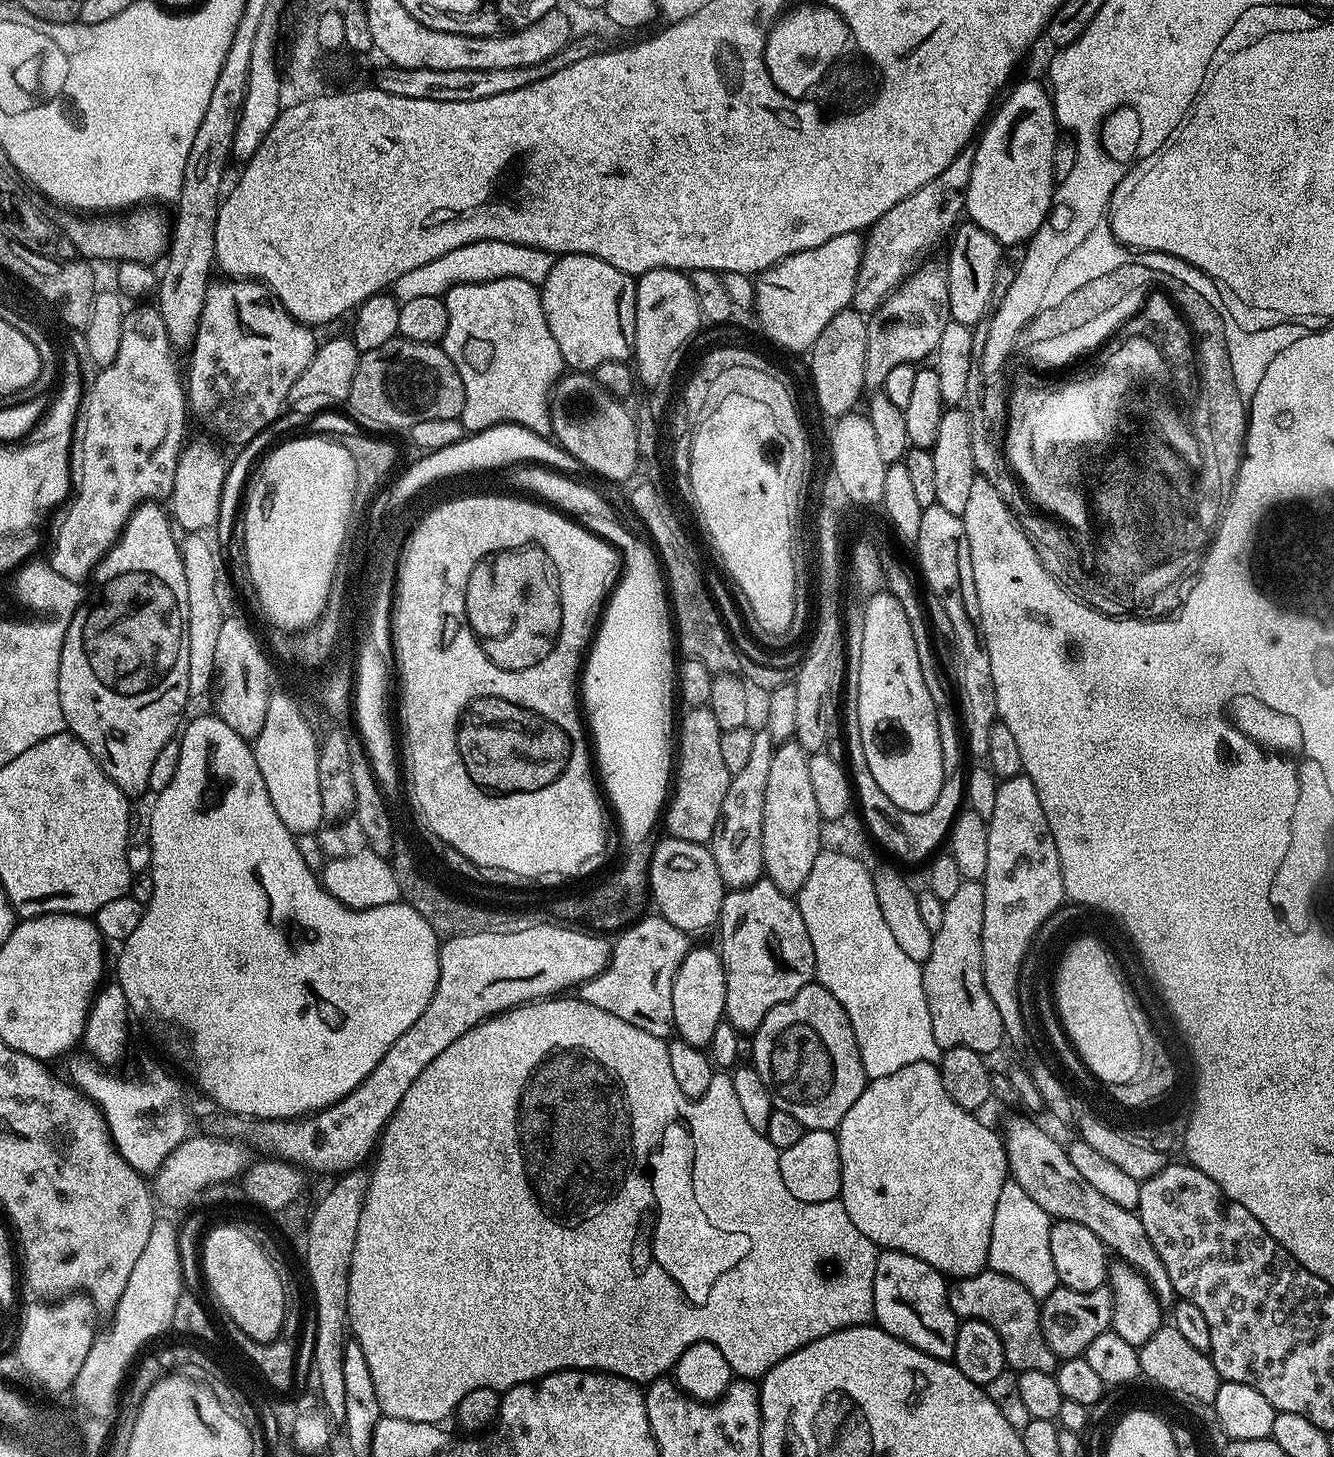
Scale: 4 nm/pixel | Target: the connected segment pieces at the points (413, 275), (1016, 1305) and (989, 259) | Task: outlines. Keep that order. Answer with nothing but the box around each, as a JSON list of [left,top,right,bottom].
[[394,240,553,297],[948,1270,1058,1374],[945,222,1002,328]]

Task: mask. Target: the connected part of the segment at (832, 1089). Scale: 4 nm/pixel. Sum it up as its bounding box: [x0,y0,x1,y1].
[751,982,866,1132]

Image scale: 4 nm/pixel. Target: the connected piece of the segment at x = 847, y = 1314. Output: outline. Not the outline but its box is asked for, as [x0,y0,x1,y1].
[348,996,878,1424]

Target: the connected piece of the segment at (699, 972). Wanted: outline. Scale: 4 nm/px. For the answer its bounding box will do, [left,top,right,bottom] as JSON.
[673,946,726,1049]

